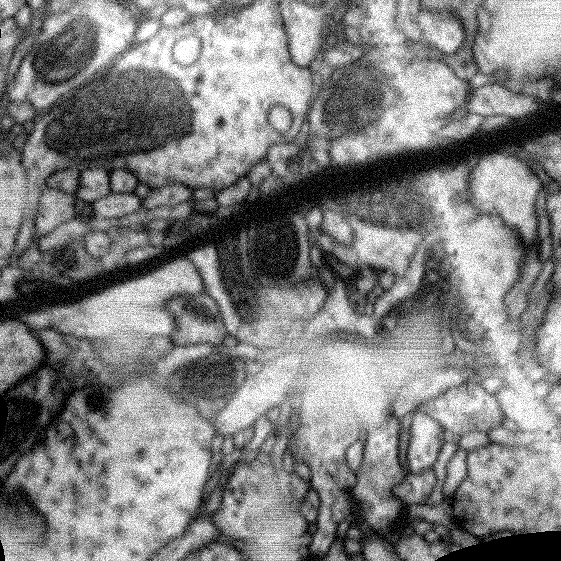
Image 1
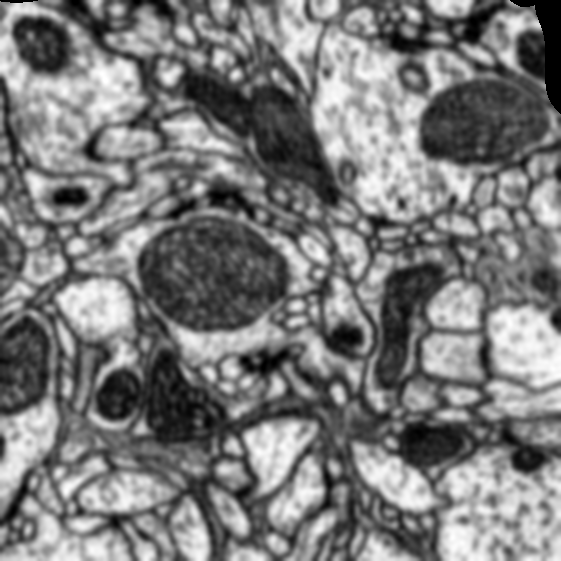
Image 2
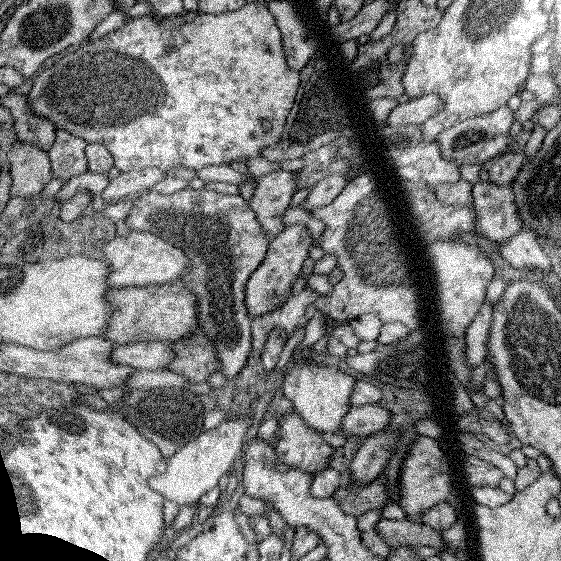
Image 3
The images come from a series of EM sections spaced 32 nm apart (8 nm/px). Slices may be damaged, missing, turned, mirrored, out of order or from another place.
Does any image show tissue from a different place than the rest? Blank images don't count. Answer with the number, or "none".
none

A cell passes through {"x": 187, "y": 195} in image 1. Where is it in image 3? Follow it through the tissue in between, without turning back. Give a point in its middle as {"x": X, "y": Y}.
{"x": 129, "y": 183}

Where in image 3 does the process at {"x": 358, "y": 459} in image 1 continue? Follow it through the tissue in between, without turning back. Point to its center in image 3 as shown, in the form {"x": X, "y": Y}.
{"x": 326, "y": 483}

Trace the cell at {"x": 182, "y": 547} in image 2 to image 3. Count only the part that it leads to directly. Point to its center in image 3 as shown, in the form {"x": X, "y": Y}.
{"x": 431, "y": 468}

